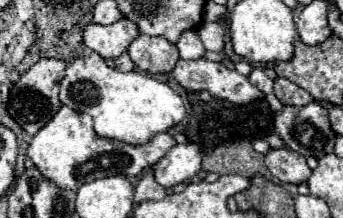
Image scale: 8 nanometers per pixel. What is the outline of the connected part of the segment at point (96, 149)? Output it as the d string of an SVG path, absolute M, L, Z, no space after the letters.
M62 105L60 111L30 141L28 157L38 167L38 171L50 181L54 181L60 189L78 191L80 185L102 179L102 177L138 175L142 173L142 169L158 163L174 145L176 141L170 133L158 133L150 143L140 147L132 147L114 139L104 139L96 135L96 131L92 129L90 115L78 113Z

